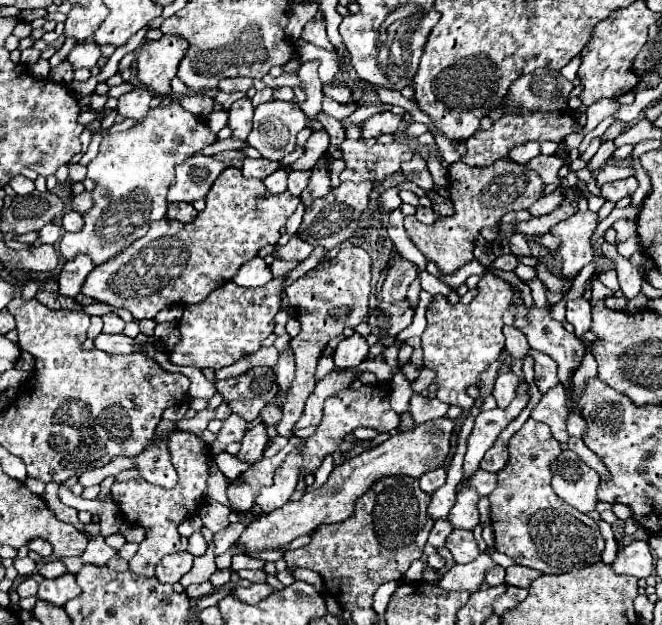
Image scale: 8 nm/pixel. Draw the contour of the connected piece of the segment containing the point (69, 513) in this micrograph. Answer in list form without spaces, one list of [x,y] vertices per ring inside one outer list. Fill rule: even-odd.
[[[47,484],[45,494],[43,494],[43,500],[47,502],[49,510],[55,514],[57,520],[61,520],[61,522],[71,522],[79,532],[83,532],[83,524],[77,520],[77,510],[65,506],[65,504],[59,500],[57,494],[59,494],[59,484]]]

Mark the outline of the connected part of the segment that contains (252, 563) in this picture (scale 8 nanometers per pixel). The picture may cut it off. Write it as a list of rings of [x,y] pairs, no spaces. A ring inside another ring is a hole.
[[[237,554],[233,556],[233,562],[231,562],[231,570],[239,572],[243,568],[265,568],[265,560],[259,560],[259,558],[253,558],[253,556],[247,556],[247,554]]]

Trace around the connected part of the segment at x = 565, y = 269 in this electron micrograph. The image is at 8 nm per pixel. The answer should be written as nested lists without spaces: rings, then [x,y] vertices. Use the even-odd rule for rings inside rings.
[[[577,212],[575,216],[561,220],[551,228],[551,234],[561,240],[559,256],[561,256],[561,276],[563,278],[575,278],[583,266],[587,266],[595,250],[589,242],[593,230],[597,226],[597,214],[595,212]]]

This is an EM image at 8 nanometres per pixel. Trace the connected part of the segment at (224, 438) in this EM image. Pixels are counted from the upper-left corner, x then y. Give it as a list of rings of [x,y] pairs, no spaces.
[[[231,414],[227,420],[223,420],[223,428],[219,430],[215,442],[209,446],[211,454],[223,452],[227,448],[227,444],[231,444],[231,442],[241,442],[245,436],[245,430],[247,430],[245,420],[239,418],[237,414]]]

